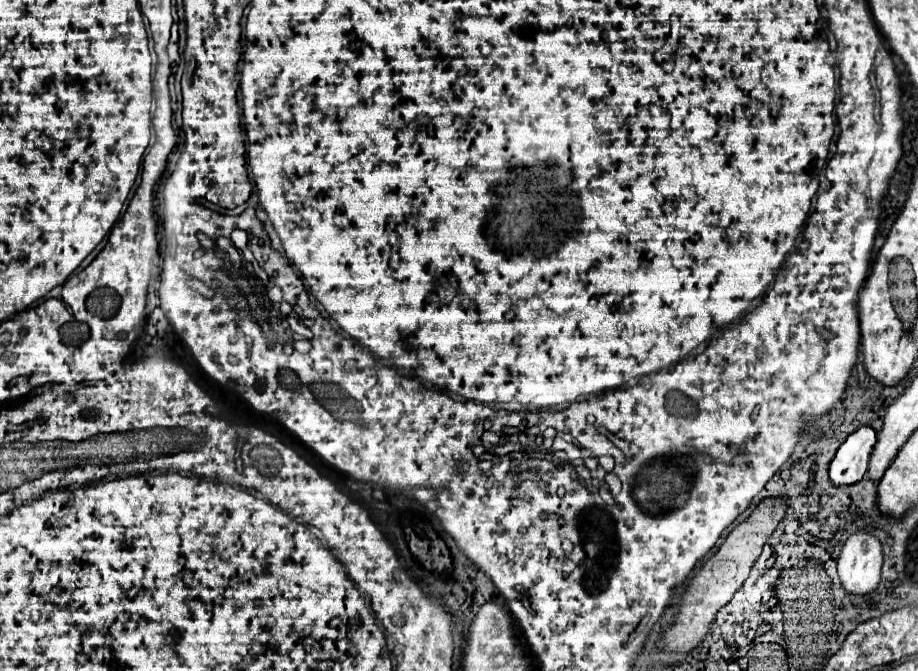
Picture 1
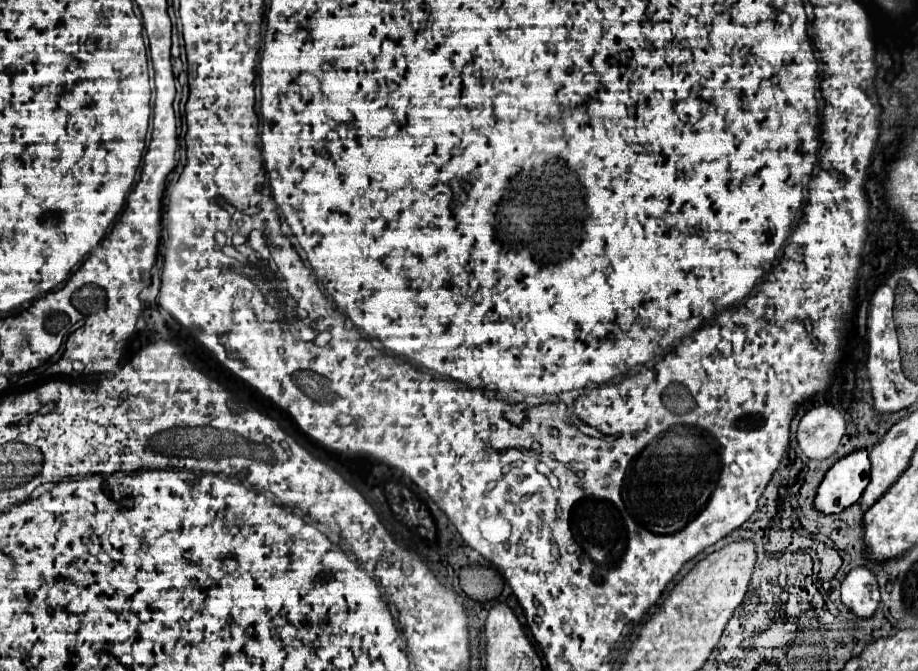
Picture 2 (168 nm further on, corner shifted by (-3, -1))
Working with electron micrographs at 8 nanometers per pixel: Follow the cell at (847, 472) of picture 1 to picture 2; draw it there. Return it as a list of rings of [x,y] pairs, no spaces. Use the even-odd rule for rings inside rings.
[[[867,450],[841,458],[823,478],[815,492],[813,508],[821,514],[837,514],[855,504],[869,484]]]

